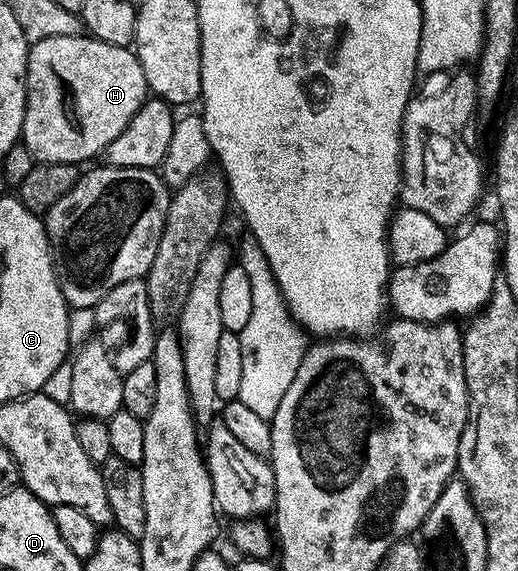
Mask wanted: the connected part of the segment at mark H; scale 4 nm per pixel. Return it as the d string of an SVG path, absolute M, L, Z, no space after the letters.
M87 33L55 35L31 44L28 49L28 76L24 82L24 88L26 89L26 105L24 106L22 144L32 154L36 163L74 163L84 165L87 159L92 159L95 155L97 157L103 156L104 150L110 145L110 141L114 141L114 137L118 137L118 133L122 133L122 129L126 129L126 125L130 125L134 113L138 113L138 109L150 95L146 73L142 73L142 65L132 47L106 45L106 41L93 39Z

